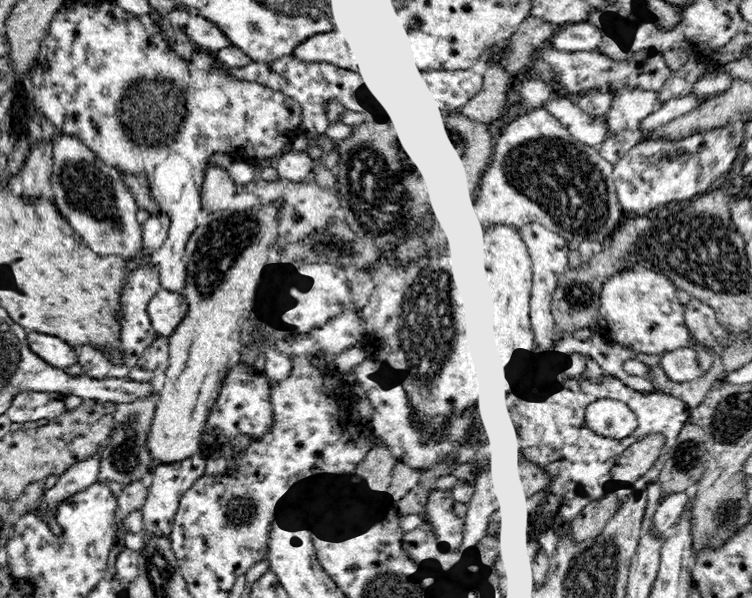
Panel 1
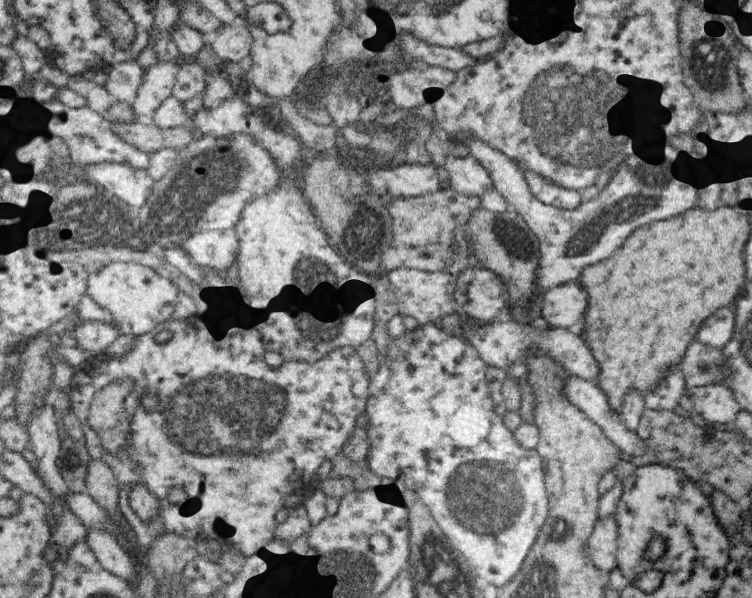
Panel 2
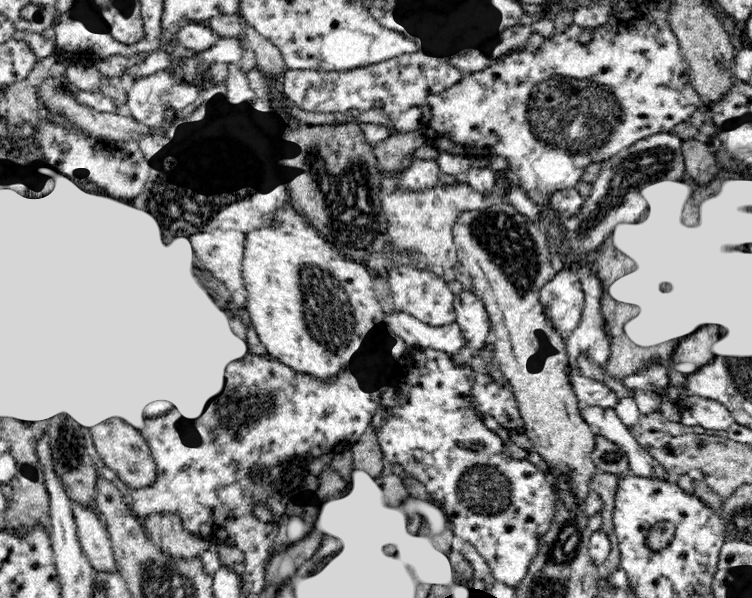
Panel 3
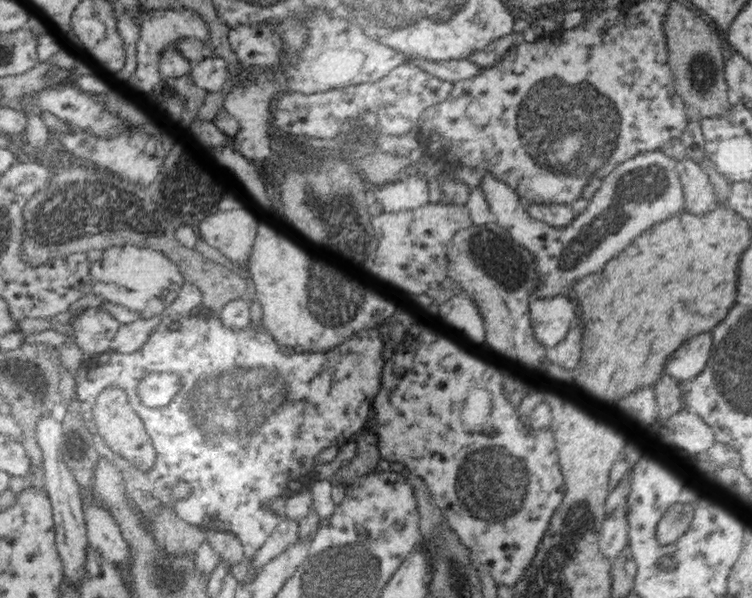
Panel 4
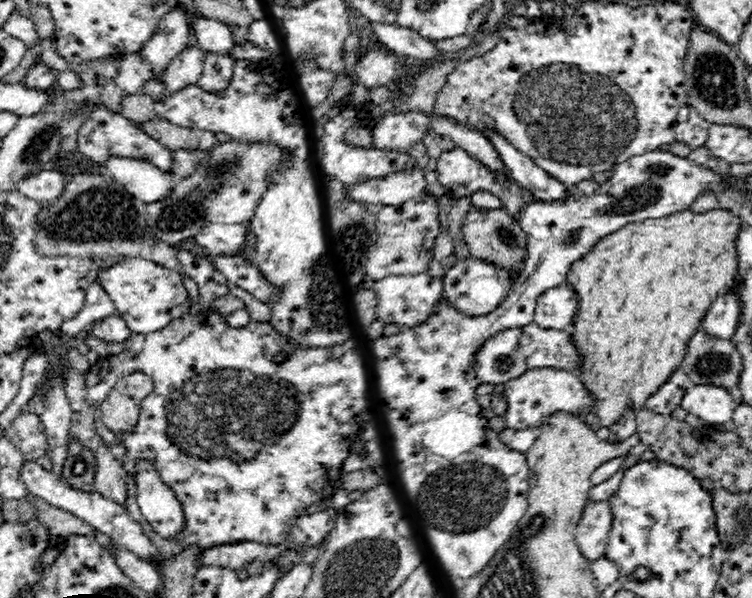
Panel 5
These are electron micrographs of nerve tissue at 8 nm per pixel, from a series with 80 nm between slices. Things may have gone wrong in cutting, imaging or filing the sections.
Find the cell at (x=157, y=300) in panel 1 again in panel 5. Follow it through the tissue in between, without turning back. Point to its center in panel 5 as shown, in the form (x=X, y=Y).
(x=558, y=309)

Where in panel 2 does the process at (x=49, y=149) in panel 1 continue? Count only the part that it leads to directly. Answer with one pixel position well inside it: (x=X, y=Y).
(x=709, y=199)

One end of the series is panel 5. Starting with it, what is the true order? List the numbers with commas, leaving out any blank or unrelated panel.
5, 2, 4, 3, 1

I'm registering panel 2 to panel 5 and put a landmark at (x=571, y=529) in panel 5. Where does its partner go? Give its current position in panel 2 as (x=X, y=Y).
(x=586, y=534)

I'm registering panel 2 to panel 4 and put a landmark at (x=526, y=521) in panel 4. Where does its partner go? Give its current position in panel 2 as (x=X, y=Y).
(x=517, y=534)

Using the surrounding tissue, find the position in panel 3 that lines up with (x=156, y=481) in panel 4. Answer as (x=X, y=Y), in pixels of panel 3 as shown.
(x=156, y=495)

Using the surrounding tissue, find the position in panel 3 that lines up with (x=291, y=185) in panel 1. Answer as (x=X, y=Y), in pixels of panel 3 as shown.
(x=429, y=191)

